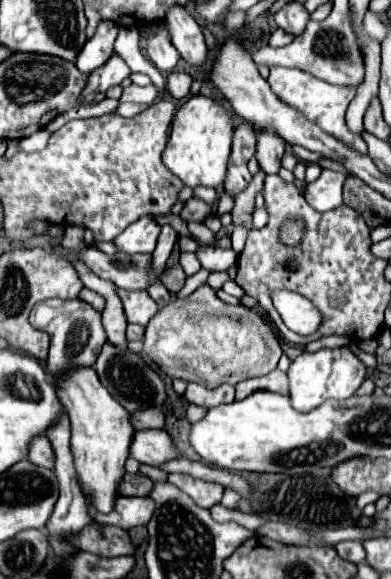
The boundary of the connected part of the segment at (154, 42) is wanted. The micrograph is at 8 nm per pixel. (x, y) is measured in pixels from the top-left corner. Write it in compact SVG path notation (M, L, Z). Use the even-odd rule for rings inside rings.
M164 23L145 24L143 28L156 27L156 33L148 37L140 37L139 46L146 51L146 57L154 63L160 71L172 71L180 59L178 49L170 43L170 35L164 27Z

